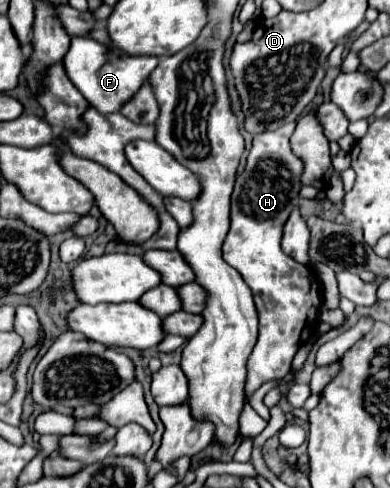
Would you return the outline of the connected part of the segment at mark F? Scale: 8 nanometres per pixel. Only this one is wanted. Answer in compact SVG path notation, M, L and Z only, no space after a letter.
M73 36L69 52L65 54L65 70L75 88L85 96L85 100L95 106L101 114L117 112L139 88L141 82L159 64L157 56L131 56L131 54L109 54L105 56L105 44L89 36Z

